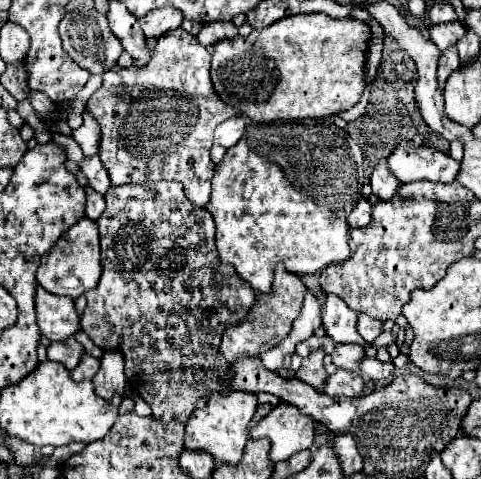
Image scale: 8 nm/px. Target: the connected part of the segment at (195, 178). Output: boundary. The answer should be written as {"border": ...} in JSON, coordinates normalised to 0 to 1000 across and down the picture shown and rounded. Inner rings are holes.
{"border":[[[378,56],[341,69],[320,102],[316,127],[299,144],[249,144],[233,140],[225,152],[216,152],[216,177],[183,207],[179,228],[187,240],[204,253],[208,261],[208,311],[204,328],[212,332],[212,344],[220,349],[233,386],[304,386],[304,382],[324,382],[337,374],[362,374],[378,382],[383,403],[395,424],[407,432],[424,436],[432,415],[437,415],[437,378],[445,365],[445,336],[437,332],[437,307],[445,303],[441,282],[445,269],[491,240],[486,223],[474,223],[457,203],[449,203],[441,169],[437,169],[437,106],[420,98],[403,73],[387,69]],[[258,177],[262,190],[274,190],[274,182],[291,182],[291,190],[333,190],[333,232],[322,223],[322,211],[299,211],[304,198],[295,198],[289,215],[266,215],[258,203],[245,203],[245,182]]]}

